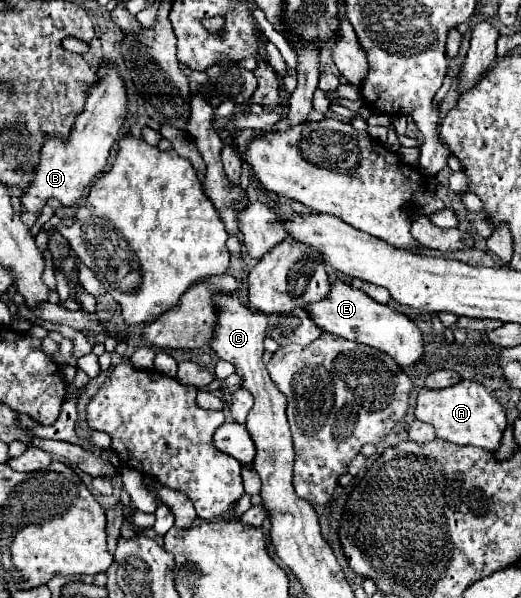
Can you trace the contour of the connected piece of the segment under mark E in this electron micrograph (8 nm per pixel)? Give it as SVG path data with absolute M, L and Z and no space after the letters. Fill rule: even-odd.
M341 281L331 285L331 291L325 299L321 299L315 305L307 307L309 315L315 319L315 323L333 335L339 335L349 341L357 341L369 347L375 347L383 353L387 353L401 369L413 367L423 361L423 333L417 327L415 321L411 321L407 315L395 311L389 305L377 305L369 295L365 295L361 289L353 289Z

